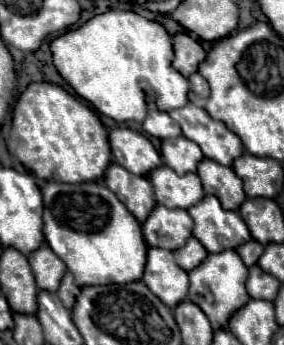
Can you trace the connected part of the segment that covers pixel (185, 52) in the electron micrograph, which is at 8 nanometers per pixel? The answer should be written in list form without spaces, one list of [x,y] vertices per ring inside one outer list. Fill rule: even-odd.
[[[177,33],[173,35],[173,49],[175,49],[173,67],[185,77],[197,73],[199,63],[205,59],[205,51],[199,45],[199,41],[189,33]]]

